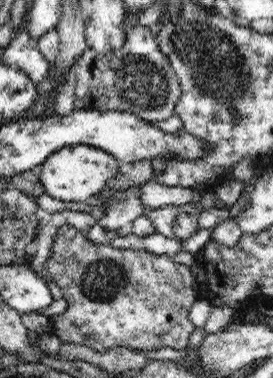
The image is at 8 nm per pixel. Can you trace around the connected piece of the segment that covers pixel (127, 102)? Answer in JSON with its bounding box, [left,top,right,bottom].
[74,25,181,123]

